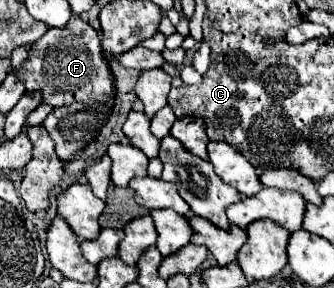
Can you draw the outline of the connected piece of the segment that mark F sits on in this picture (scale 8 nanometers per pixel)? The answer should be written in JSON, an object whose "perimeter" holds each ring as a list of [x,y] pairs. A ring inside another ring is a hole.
{"perimeter":[[[73,16],[65,28],[49,28],[39,42],[33,42],[29,48],[29,60],[17,72],[17,76],[29,92],[41,90],[43,102],[55,108],[73,102],[107,102],[115,94],[113,74],[103,58],[99,34],[89,22],[81,20],[79,16]]]}

